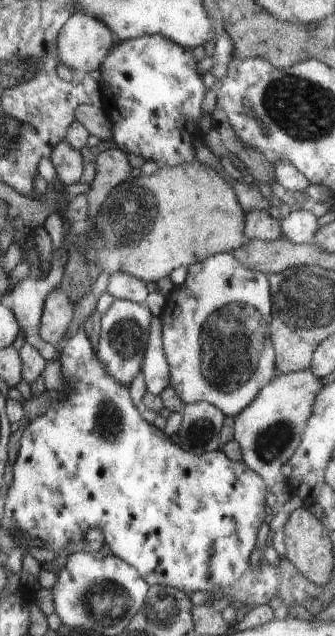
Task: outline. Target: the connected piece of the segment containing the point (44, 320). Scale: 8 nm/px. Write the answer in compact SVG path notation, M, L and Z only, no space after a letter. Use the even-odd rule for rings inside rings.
M61 287L54 288L44 302L44 313L40 318L40 338L50 345L66 336L73 320L74 304L68 293Z

